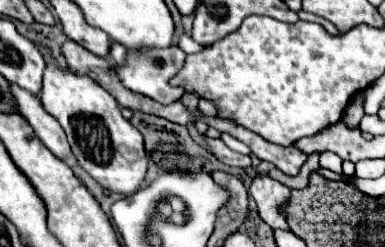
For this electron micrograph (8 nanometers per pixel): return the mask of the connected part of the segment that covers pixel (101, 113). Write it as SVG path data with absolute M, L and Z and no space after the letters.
M37 45L37 49L47 61L41 103L45 111L53 115L65 129L69 145L79 165L109 191L121 195L131 195L139 191L147 173L147 157L141 133L121 115L119 103L103 87L93 83L93 79L85 75L61 69L47 45Z

